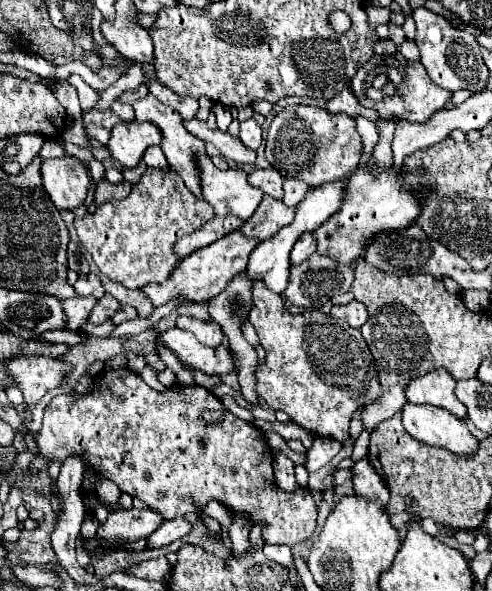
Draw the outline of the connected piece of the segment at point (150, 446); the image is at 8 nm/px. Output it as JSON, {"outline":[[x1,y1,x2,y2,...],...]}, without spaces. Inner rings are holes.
{"outline":[[129,369,101,371,101,373,95,377,95,383,97,383,97,393,93,393,93,395,87,395,87,397,83,397,83,399,79,399,79,401,73,401,71,395,59,395,59,397,53,399,53,405,47,405,45,415,43,415,41,433,37,433,39,455,35,455,35,459,33,459,33,463,31,463,33,469,41,469,45,463,51,463,51,461,65,461,69,455,77,455,77,453,79,453,79,455,85,457,87,467,95,469,97,473,101,473,101,475,105,475,107,479,111,479,113,483,117,483,119,489,121,489,123,493,129,493,129,495,133,495,133,497,139,497,147,507,159,511,165,519,183,517,185,513,195,511,193,501,197,501,197,503,201,503,201,505,207,505,211,499,217,499,217,501,219,501,221,505,225,505,229,511,233,511,233,513,245,513,245,515,249,515,249,519,251,519,253,523,265,523,265,525,267,525,267,527,263,529,265,543,281,543,281,545,289,545,289,547,291,547,291,545,295,545,295,543,307,541,307,539,315,533,315,527,317,527,317,505,315,505,313,495,311,495,307,489,287,493,287,491,279,491,279,487,275,487,275,477,273,477,273,469,271,469,273,455,271,455,271,449,269,449,269,445,267,445,267,441,265,441,265,435,263,435,259,429,255,429,249,421,243,421,243,419,235,417,233,413,229,413,229,411,221,405,221,401,219,401,211,391,207,391,207,389,203,389,203,387,199,387,199,385,173,385,173,387,169,387,167,391,161,393,161,391,151,389,137,373,133,373,133,371,129,371],[205,411,221,411,225,417,223,417,223,421,219,421,219,423,207,425,207,423,203,421,203,417,201,417],[199,441,203,441,205,447,199,447]]}

